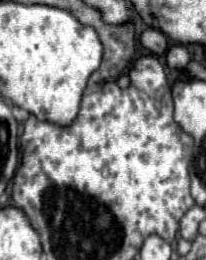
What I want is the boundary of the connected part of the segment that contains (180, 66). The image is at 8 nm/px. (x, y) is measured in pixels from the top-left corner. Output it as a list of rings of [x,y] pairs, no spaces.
[[[176,45],[176,47],[170,47],[168,53],[166,53],[166,61],[168,61],[168,67],[172,71],[184,71],[186,69],[186,63],[190,61],[190,55],[184,47]]]

